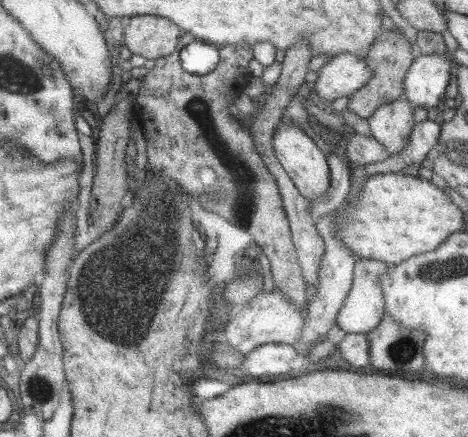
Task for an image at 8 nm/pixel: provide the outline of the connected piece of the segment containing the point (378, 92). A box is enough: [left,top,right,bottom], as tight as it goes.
[346,30,412,120]

